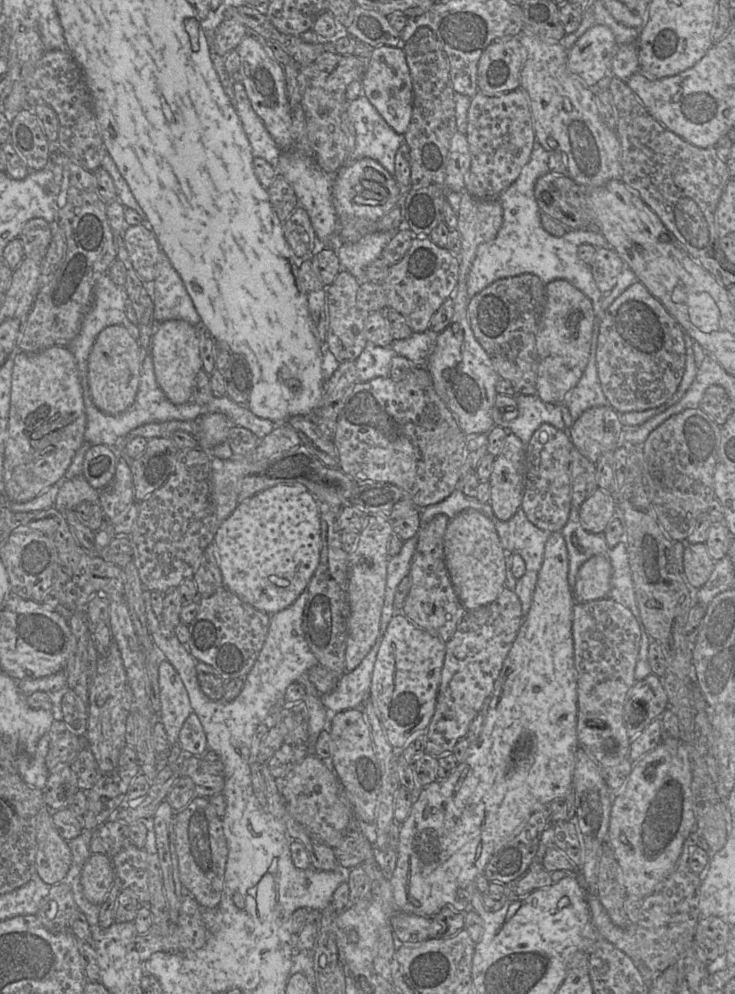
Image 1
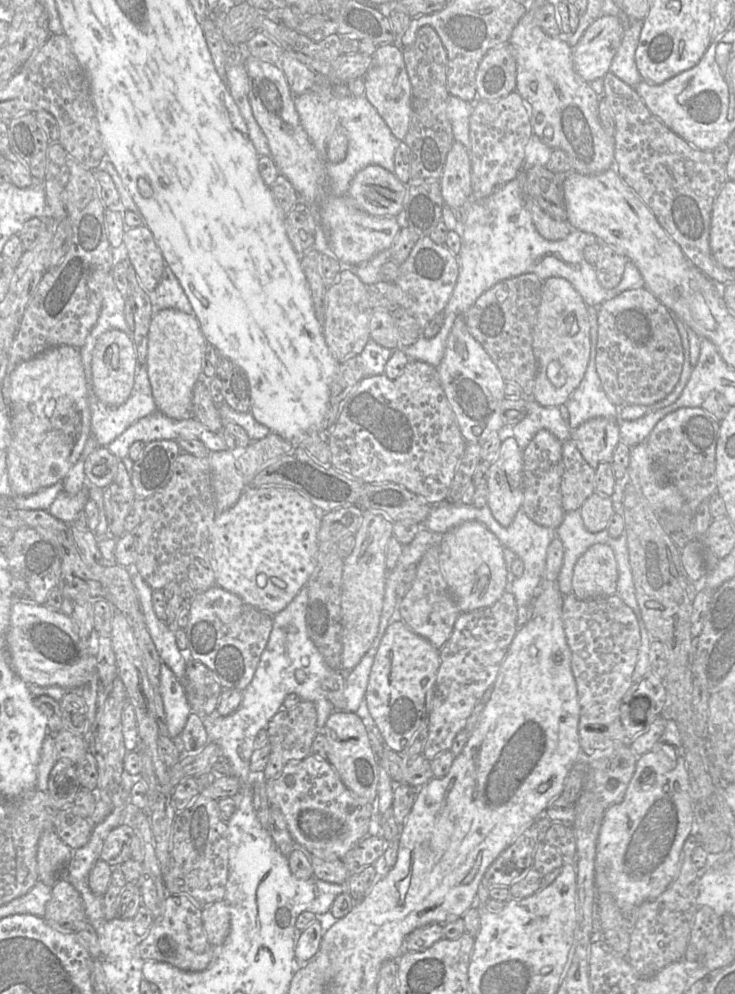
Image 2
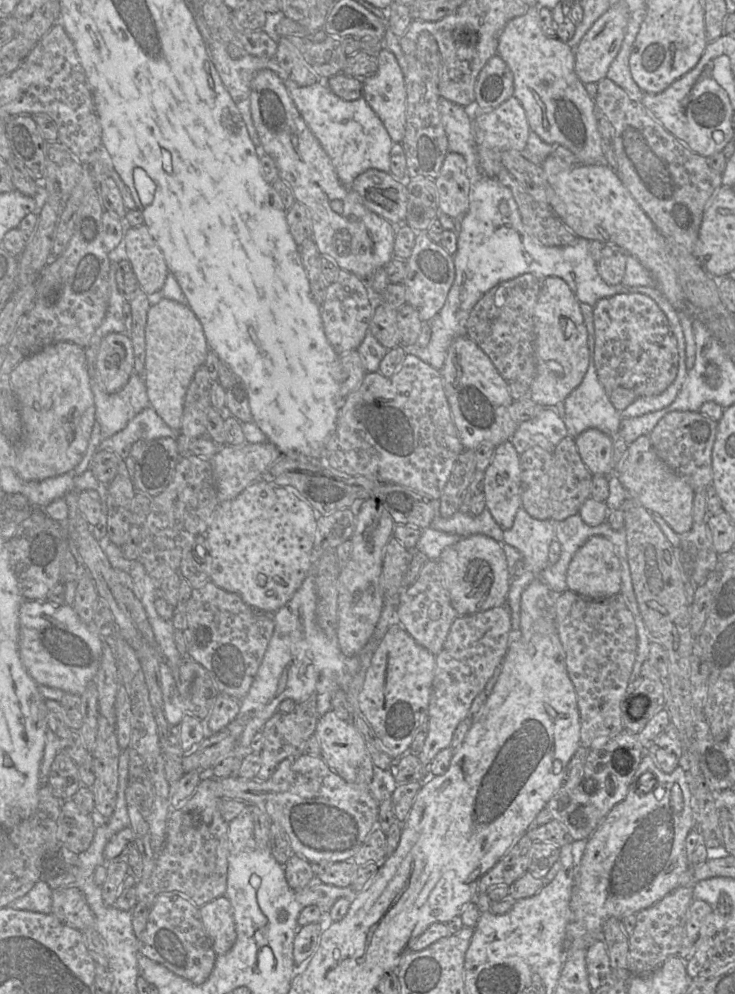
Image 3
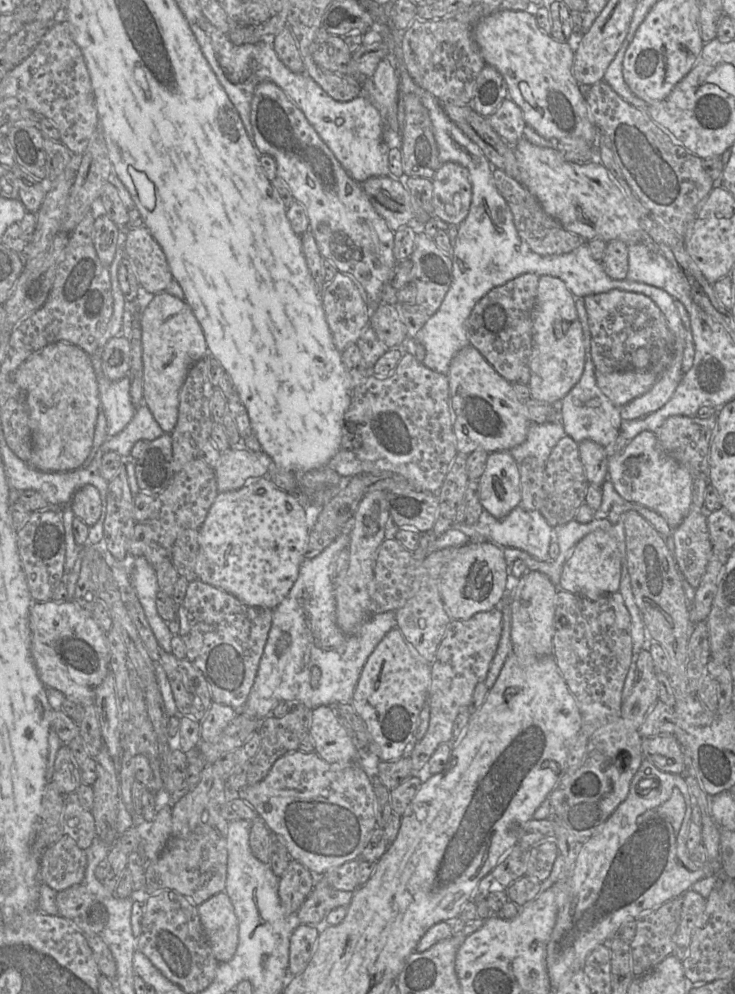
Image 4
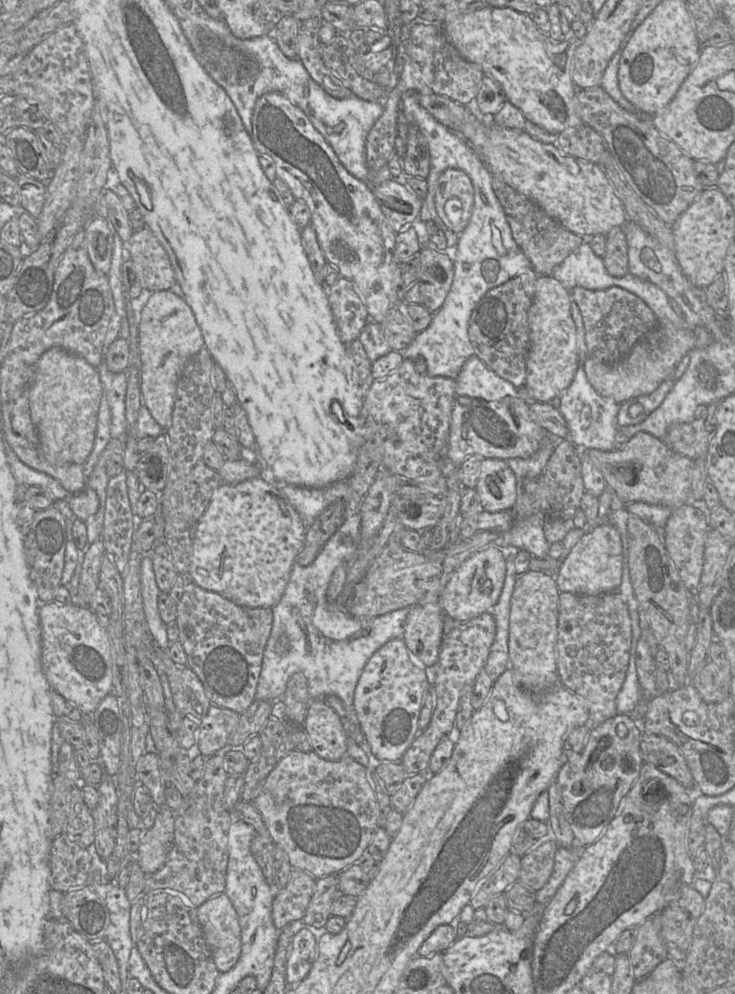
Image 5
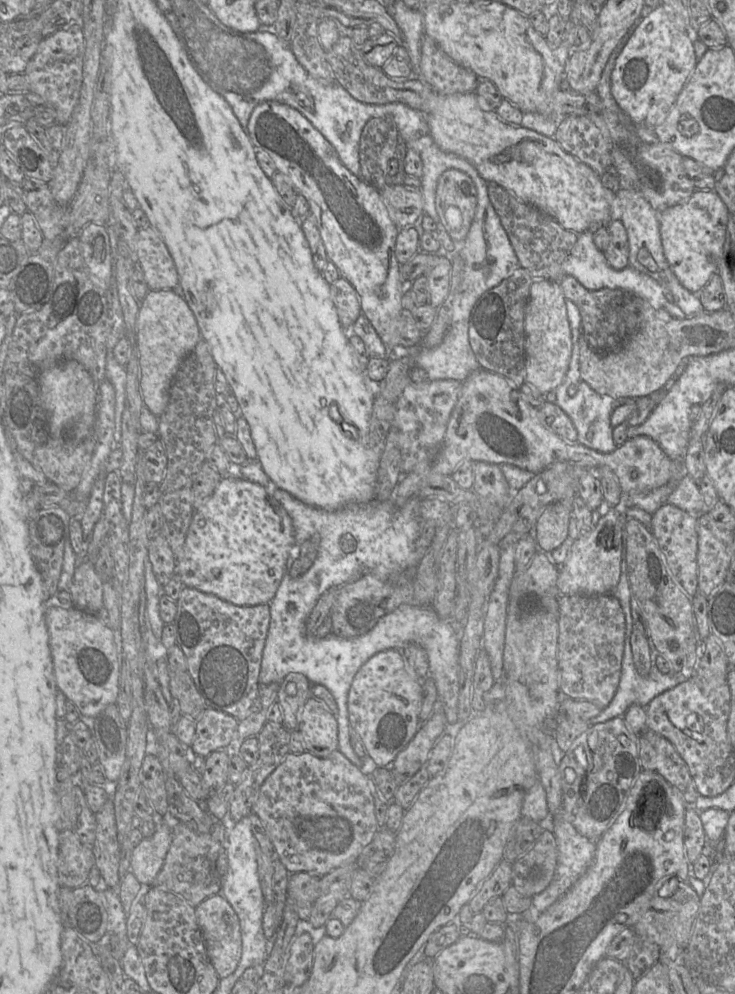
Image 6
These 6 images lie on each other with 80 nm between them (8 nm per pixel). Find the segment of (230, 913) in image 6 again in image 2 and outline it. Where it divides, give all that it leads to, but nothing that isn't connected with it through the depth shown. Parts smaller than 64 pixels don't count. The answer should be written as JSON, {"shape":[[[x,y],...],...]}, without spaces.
{"shape":[[[224,900],[202,908],[202,923],[211,946],[221,945],[230,931],[230,914]]]}

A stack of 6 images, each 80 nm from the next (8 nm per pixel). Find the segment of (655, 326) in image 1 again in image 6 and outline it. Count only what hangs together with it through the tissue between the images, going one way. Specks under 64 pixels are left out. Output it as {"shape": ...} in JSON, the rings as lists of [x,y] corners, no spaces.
{"shape":[[[563,275],[560,286],[566,300],[574,302],[582,318],[582,334],[591,348],[600,353],[608,353],[620,348],[626,338],[639,324],[639,302],[641,298],[622,289],[586,289],[575,277]]]}

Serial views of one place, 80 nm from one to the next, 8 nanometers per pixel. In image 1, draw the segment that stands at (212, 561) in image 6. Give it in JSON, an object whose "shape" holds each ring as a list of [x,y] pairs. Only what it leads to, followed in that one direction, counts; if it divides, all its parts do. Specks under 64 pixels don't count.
{"shape":[[[298,483],[272,486],[238,503],[234,511],[218,526],[213,539],[223,586],[241,601],[269,615],[289,607],[307,590],[318,567],[321,552],[320,524],[318,502],[305,486]]]}

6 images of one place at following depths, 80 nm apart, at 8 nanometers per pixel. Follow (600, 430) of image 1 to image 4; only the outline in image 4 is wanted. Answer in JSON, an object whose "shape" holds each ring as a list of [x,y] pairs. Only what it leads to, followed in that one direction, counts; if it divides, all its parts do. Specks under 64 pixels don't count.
{"shape":[[[585,439],[579,443],[579,453],[589,484],[602,486],[608,477],[610,450],[590,439]]]}

